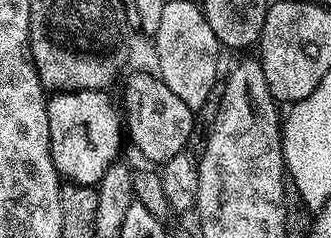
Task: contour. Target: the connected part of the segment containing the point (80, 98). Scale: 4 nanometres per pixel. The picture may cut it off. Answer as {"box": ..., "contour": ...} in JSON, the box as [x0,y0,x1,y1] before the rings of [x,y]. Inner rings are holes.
{"box":[48,90,117,186],"contour":[[[100,90],[61,92],[48,100],[52,162],[57,173],[76,186],[99,185],[105,170],[117,159],[116,116],[104,95]]]}

